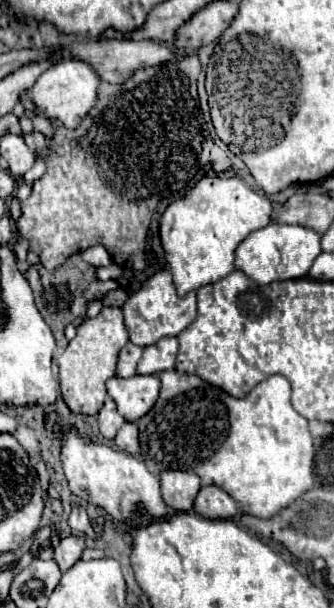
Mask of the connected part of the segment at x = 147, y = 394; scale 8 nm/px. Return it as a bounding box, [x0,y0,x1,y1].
[107,375,159,421]

